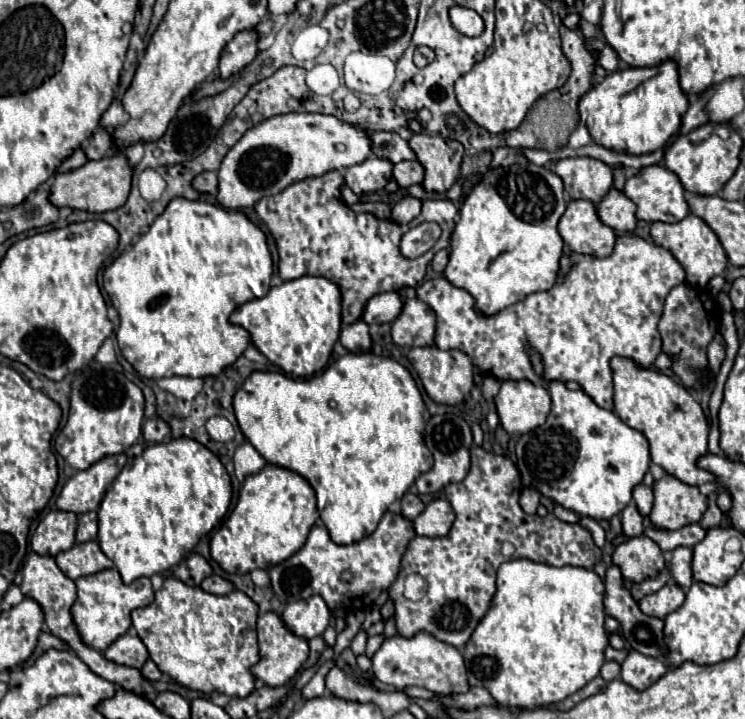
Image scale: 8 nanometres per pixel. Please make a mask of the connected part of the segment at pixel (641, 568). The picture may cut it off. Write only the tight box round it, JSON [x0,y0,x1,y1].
[613,536,665,582]

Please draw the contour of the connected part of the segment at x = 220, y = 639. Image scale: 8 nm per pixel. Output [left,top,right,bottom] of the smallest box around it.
[131,578,259,698]

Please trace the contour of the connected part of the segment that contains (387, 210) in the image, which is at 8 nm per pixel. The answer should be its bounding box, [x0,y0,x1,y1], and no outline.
[351,202,391,220]

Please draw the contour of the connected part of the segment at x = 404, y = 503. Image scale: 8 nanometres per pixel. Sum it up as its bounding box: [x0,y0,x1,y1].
[401,492,425,520]

